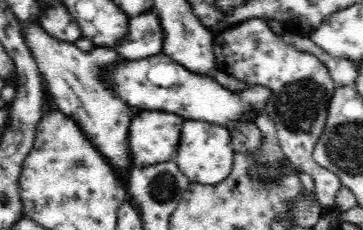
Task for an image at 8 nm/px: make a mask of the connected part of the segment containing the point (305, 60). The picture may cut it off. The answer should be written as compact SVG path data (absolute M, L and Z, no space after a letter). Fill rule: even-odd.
M253 18L220 30L213 39L213 51L220 71L270 90L270 96L260 110L244 112L246 120L268 115L274 121L276 134L283 153L293 164L314 179L315 192L323 209L335 207L334 197L342 183L338 175L320 166L313 157L313 150L324 132L328 105L335 89L328 67L313 54L298 50L284 42L278 34L268 29L266 21Z

